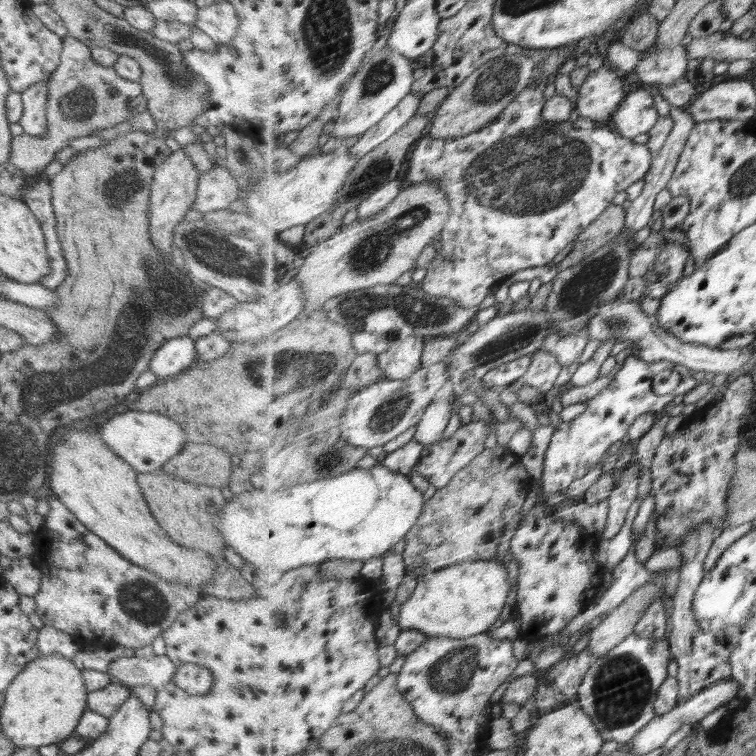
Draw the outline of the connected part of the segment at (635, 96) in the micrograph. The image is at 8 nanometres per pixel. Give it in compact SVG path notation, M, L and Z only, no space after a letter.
M641 85L630 90L613 121L620 133L633 139L640 134L649 134L660 119L656 100L649 87Z

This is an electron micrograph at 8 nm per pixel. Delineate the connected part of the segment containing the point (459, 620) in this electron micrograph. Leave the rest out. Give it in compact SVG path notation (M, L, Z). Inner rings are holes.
M466 561L440 570L419 582L416 592L403 604L398 624L403 629L425 631L433 637L459 639L490 632L500 620L510 594L510 574L504 562Z

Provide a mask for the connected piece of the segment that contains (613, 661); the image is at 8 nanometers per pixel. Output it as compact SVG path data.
M635 632L613 652L610 652L610 655L596 660L595 664L592 665L580 687L581 699L578 704L593 717L607 741L618 740L618 742L628 743L657 718L659 692L662 685L670 678L668 666L672 662L673 655L670 654L670 651L672 651L670 638L650 640Z

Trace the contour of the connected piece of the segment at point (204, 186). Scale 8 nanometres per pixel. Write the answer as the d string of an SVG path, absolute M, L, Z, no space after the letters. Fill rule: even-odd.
M212 168L202 173L197 182L197 197L192 208L201 213L228 209L230 202L240 197L240 188L236 184L234 173L229 168Z

